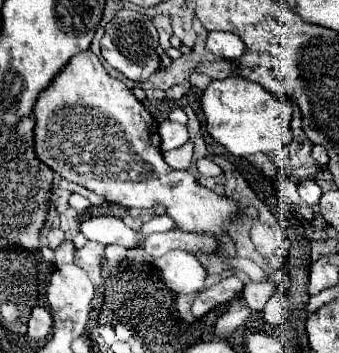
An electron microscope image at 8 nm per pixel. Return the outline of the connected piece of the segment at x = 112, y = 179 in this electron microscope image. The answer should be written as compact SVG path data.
M85 51L75 55L67 67L59 75L55 75L55 83L39 95L35 103L35 153L37 157L47 163L57 175L61 175L67 181L79 183L87 187L89 191L105 197L109 203L117 203L127 209L153 209L155 205L163 205L167 209L167 215L171 215L181 231L189 233L207 233L221 241L223 233L229 233L229 225L245 215L253 217L255 209L241 207L235 199L229 199L225 195L217 195L215 191L201 187L195 177L187 171L175 171L163 161L161 153L161 137L157 133L157 123L151 117L151 113L135 99L131 89L119 81L113 79L95 53Z

